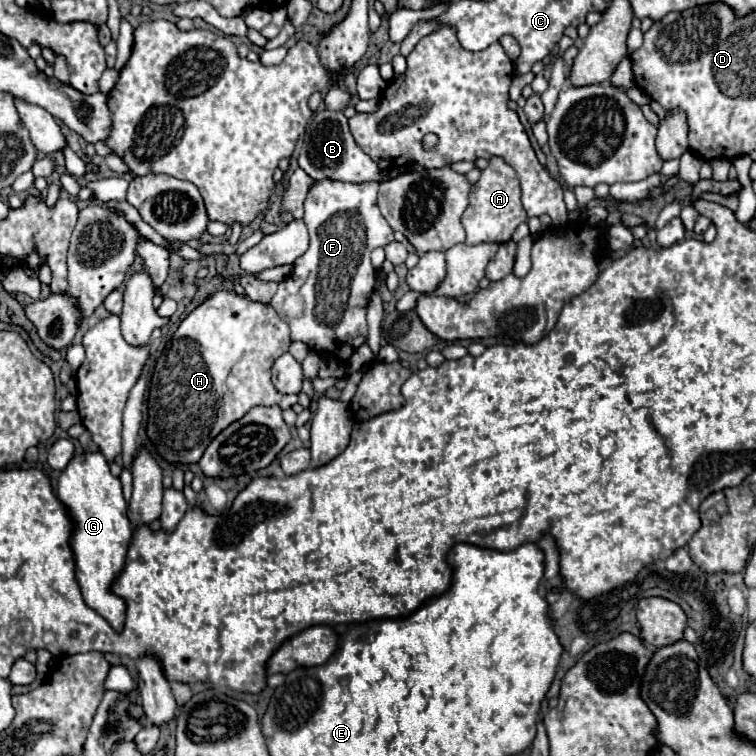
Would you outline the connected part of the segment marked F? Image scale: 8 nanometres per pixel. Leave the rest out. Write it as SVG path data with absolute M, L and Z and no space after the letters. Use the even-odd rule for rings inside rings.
M317 181L311 187L303 215L311 245L295 261L293 273L279 283L279 291L269 303L289 325L291 341L301 341L311 351L335 357L341 363L347 363L351 353L363 345L367 337L365 311L375 289L371 251L393 241L393 229L377 205L377 189L377 181ZM289 295L301 295L305 301L301 317L285 315L283 301Z

